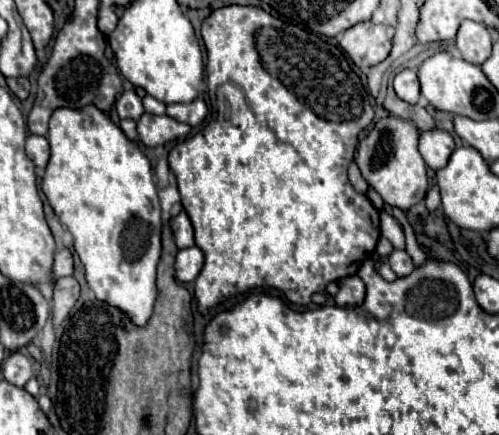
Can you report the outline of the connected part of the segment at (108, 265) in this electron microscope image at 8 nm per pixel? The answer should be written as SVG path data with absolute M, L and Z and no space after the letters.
M87 105L87 109L55 109L55 113L51 113L47 139L51 143L51 159L41 181L41 191L59 221L73 233L75 251L85 267L89 287L95 291L97 299L125 311L135 325L145 325L153 313L157 297L155 271L161 257L161 207L149 159L137 143L127 141L125 133L111 121L111 117L101 109L95 109L95 105Z

